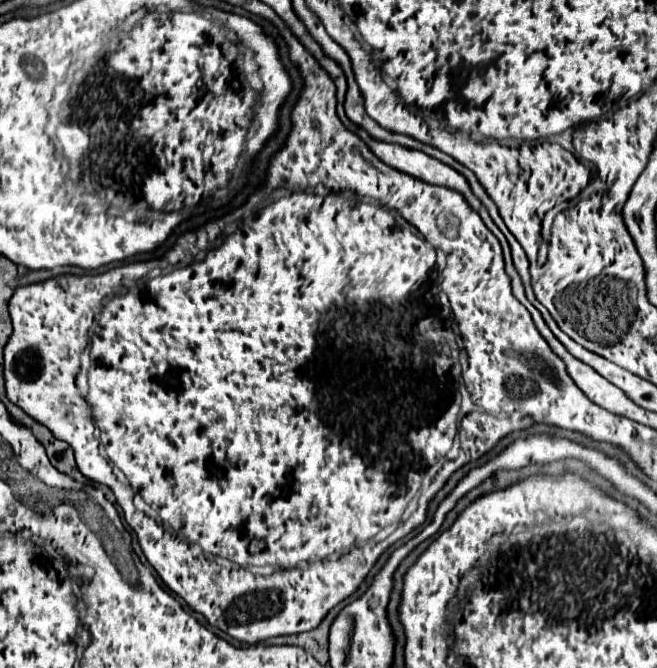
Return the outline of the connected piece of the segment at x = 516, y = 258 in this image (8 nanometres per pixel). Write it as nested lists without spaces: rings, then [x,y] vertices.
[[[507,230],[505,232],[505,238],[507,238],[507,242],[509,242],[509,246],[511,246],[511,254],[513,254],[513,264],[515,264],[515,268],[517,268],[517,272],[519,272],[519,276],[521,276],[521,280],[523,280],[523,286],[525,286],[525,294],[527,294],[527,298],[529,298],[529,302],[535,306],[535,308],[539,308],[541,304],[539,304],[539,300],[535,298],[535,294],[533,294],[533,290],[531,290],[531,282],[529,282],[529,262],[527,262],[527,256],[525,256],[525,252],[523,252],[523,248],[521,248],[521,244],[513,238],[513,234]]]

